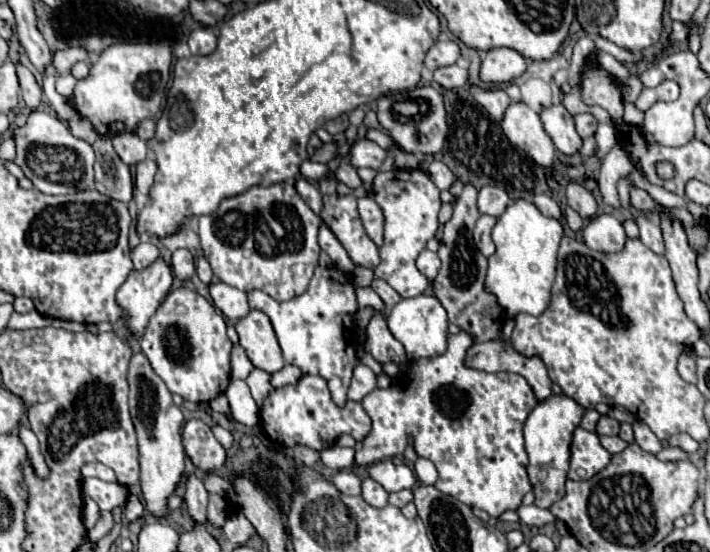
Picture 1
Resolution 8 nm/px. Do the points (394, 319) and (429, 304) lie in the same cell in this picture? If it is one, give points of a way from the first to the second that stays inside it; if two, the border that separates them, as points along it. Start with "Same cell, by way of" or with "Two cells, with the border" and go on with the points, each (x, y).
Same cell, by way of (411, 308)

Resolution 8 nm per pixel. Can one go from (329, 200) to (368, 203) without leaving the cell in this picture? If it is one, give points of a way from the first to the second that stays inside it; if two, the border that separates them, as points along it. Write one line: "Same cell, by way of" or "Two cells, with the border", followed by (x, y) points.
Two cells, with the border (358, 200), (358, 212), (366, 234), (379, 247)

